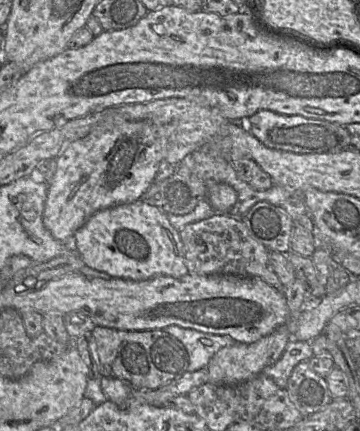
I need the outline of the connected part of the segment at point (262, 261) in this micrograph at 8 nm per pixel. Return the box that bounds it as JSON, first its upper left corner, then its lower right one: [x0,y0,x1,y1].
[179,214,284,292]

